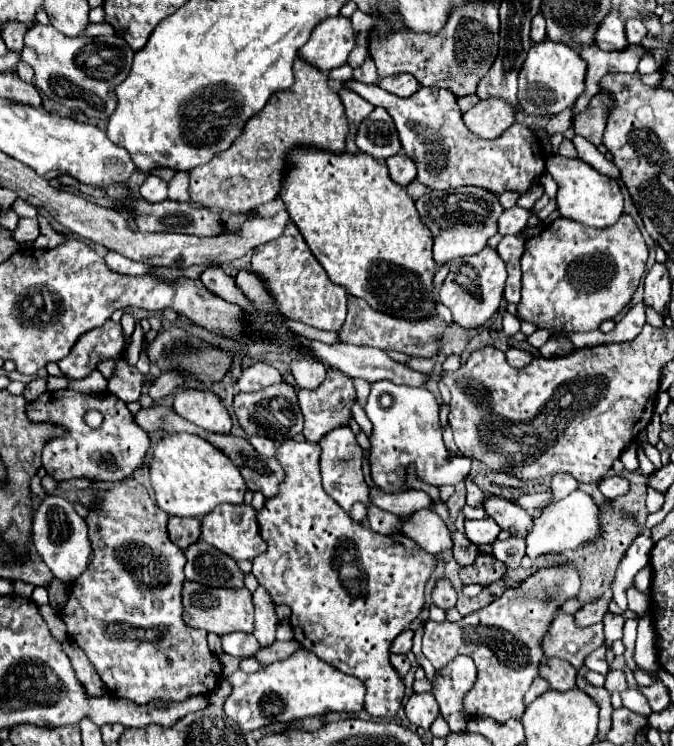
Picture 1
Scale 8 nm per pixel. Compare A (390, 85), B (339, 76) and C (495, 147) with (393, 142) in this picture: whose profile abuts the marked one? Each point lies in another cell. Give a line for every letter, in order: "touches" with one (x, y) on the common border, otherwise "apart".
A: apart
B: apart
C: touches (394, 124)

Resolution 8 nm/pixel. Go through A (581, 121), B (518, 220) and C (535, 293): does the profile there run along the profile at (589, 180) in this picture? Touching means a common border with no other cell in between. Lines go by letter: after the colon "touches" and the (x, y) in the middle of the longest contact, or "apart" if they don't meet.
A: apart
B: apart
C: touches (588, 225)

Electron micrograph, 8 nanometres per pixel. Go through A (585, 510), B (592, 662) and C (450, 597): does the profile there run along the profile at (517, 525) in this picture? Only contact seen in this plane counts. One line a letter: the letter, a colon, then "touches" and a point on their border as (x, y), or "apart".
A: touches (531, 529)
B: apart
C: apart

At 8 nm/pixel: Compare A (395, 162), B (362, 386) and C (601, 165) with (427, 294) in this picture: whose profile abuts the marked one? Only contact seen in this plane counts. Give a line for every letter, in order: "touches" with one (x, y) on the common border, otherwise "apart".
A: touches (392, 178)
B: apart
C: apart

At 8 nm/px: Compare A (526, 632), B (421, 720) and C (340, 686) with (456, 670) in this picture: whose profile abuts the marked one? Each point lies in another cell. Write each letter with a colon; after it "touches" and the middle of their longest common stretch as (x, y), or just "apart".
A: touches (475, 681)
B: touches (433, 698)
C: apart

